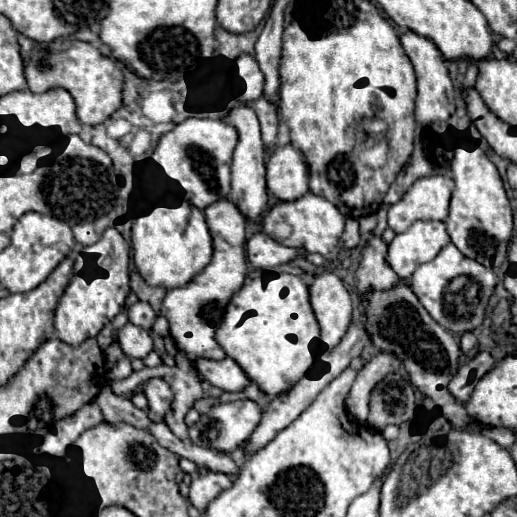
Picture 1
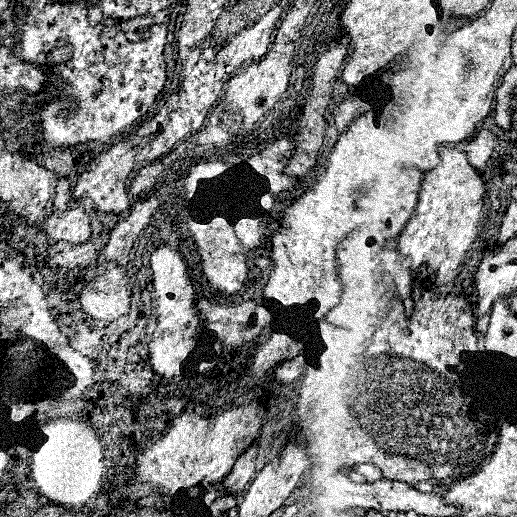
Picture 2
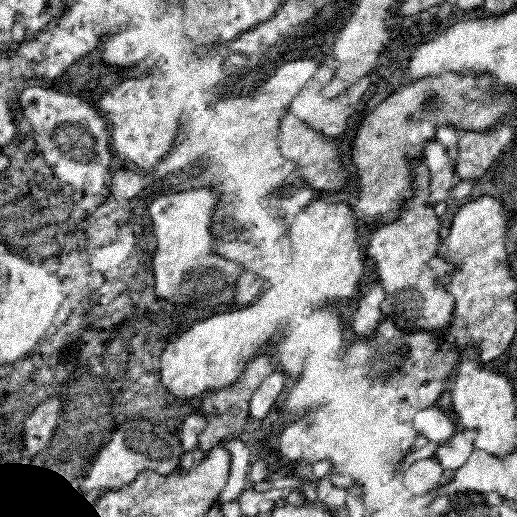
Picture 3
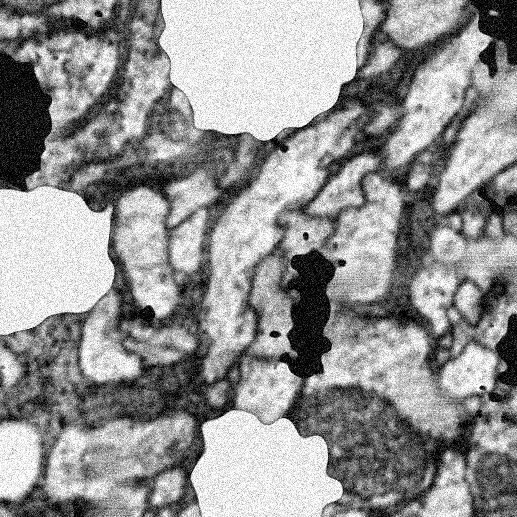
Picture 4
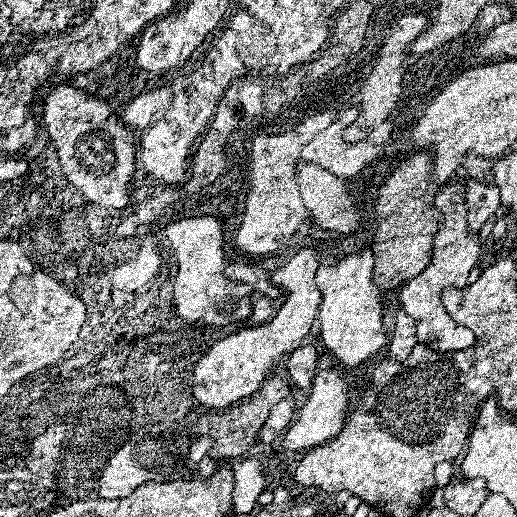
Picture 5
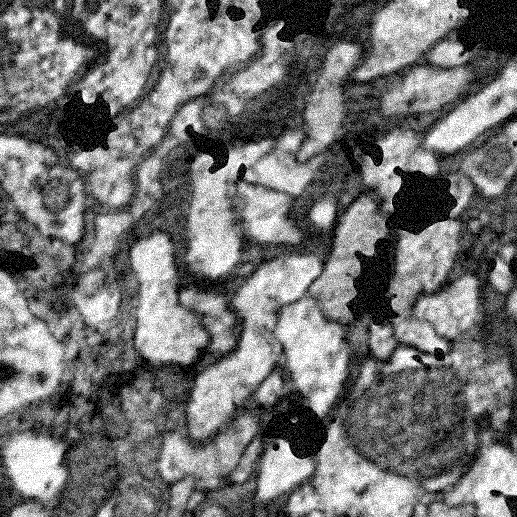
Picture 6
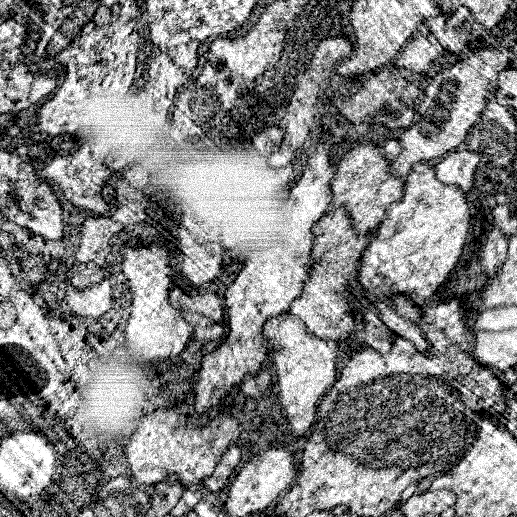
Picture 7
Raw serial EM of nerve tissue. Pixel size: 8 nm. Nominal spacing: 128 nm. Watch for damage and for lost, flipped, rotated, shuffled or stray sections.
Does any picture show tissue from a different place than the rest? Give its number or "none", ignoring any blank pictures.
1

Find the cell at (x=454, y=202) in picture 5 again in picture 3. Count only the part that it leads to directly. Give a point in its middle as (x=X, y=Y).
(x=405, y=253)

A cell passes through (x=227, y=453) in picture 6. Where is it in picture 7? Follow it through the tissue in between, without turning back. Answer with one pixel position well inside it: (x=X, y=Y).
(x=162, y=444)

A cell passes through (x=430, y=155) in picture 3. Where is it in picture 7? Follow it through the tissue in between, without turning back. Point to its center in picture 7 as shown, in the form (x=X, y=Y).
(x=457, y=169)

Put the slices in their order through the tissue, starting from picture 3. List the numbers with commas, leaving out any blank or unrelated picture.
3, 5, 6, 7, 2, 4

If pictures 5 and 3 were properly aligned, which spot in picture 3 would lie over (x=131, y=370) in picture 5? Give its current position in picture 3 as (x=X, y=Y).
(x=104, y=356)

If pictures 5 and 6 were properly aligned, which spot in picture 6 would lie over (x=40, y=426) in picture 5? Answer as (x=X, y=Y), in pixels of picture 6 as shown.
(x=34, y=481)

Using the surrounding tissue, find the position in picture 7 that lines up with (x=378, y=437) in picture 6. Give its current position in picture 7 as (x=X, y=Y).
(x=377, y=431)

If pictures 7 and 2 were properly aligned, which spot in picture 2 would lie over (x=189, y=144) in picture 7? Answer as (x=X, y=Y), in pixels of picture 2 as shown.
(x=218, y=146)

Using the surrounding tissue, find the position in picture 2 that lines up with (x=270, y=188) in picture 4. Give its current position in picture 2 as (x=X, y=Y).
(x=326, y=187)

